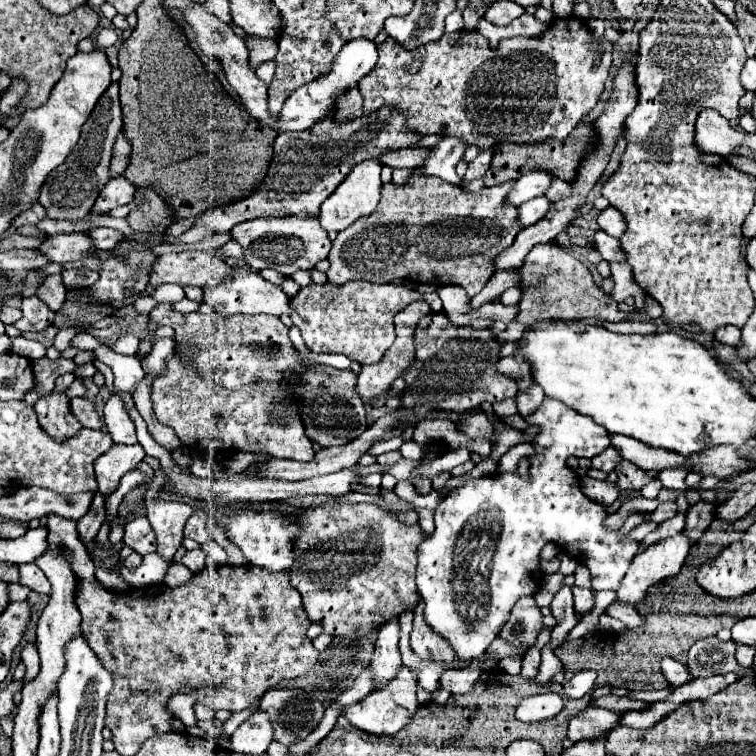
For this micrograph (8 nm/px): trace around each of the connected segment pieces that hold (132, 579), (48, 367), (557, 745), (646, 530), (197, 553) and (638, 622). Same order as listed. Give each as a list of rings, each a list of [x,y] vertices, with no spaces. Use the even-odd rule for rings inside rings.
[[[151,552],[143,558],[143,562],[135,570],[121,568],[121,574],[133,586],[155,586],[155,584],[163,582],[169,566],[171,566],[171,562],[163,560],[163,556],[159,552]]]
[[[39,358],[33,362],[33,372],[35,372],[35,382],[37,386],[25,396],[27,404],[35,404],[35,400],[39,400],[39,396],[47,396],[47,392],[51,392],[51,388],[55,388],[55,378],[67,372],[75,372],[75,362],[71,358],[57,358],[57,360],[49,360],[49,358]]]
[[[567,700],[565,710],[557,714],[555,718],[543,720],[543,722],[533,722],[529,724],[529,738],[535,742],[543,742],[541,746],[547,752],[561,752],[561,742],[567,736],[567,720],[575,716],[581,710],[577,700]]]
[[[648,522],[642,525],[639,525],[631,532],[631,539],[641,542],[642,539],[649,534],[659,528],[660,524],[654,522]]]
[[[195,548],[195,550],[187,550],[183,560],[181,560],[183,566],[187,566],[191,572],[197,572],[201,568],[207,566],[207,558],[205,558],[205,552],[201,548]]]
[[[611,604],[607,610],[605,610],[609,616],[613,616],[613,618],[619,618],[619,620],[623,620],[629,628],[639,628],[639,626],[643,626],[645,624],[645,620],[641,618],[641,614],[635,610],[635,606],[625,606],[625,604]]]

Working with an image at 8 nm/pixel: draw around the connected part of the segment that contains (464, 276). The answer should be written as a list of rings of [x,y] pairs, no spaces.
[[[413,174],[409,178],[409,182],[405,186],[395,186],[395,184],[385,184],[383,190],[381,190],[381,200],[377,204],[377,210],[369,216],[363,216],[359,220],[355,220],[355,224],[351,224],[347,230],[339,232],[337,238],[333,240],[333,246],[331,246],[331,252],[329,252],[329,264],[331,268],[327,270],[327,278],[331,284],[345,284],[345,282],[351,282],[351,280],[367,280],[367,282],[377,282],[377,284],[387,284],[387,282],[393,282],[393,280],[411,280],[411,282],[419,282],[419,284],[457,284],[461,288],[465,288],[465,292],[469,294],[469,298],[473,298],[485,284],[487,280],[493,276],[495,268],[491,268],[491,258],[499,256],[499,252],[503,252],[503,248],[509,248],[513,244],[513,238],[517,236],[517,232],[521,230],[519,222],[517,222],[517,208],[503,202],[503,198],[507,196],[507,192],[511,190],[513,182],[503,182],[503,184],[497,184],[497,186],[491,186],[491,188],[481,188],[479,192],[475,194],[467,194],[467,192],[461,192],[459,186],[455,184],[447,184],[439,178],[427,178],[427,176],[417,176]]]

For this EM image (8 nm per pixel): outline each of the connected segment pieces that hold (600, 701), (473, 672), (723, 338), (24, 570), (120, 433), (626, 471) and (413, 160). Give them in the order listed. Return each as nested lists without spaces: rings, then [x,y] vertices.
[[[609,694],[609,696],[599,696],[593,700],[593,706],[599,706],[599,708],[607,708],[611,712],[627,712],[627,710],[643,710],[647,708],[649,704],[647,702],[639,702],[639,700],[629,700],[625,696],[615,696],[615,694]]]
[[[471,664],[463,670],[447,670],[445,674],[441,674],[441,688],[451,694],[465,694],[475,686],[477,676],[479,676],[479,668]]]
[[[725,326],[725,328],[717,328],[715,332],[717,342],[721,344],[729,344],[729,346],[737,346],[739,338],[741,338],[741,330],[735,326]]]
[[[21,564],[19,566],[21,572],[21,584],[25,584],[27,588],[49,596],[51,594],[51,584],[47,580],[47,576],[43,574],[43,570],[39,570],[39,566],[35,564]]]
[[[111,396],[105,404],[105,426],[115,444],[137,444],[135,424],[129,414],[123,410],[123,404],[117,396]]]
[[[621,460],[615,466],[615,474],[617,474],[615,486],[619,488],[619,492],[627,492],[627,490],[641,492],[641,488],[653,480],[653,476],[649,476],[645,470],[637,468],[635,464],[631,464],[627,460]]]
[[[403,148],[403,150],[385,152],[379,158],[379,162],[391,168],[417,168],[419,164],[423,164],[425,156],[427,156],[425,148]]]

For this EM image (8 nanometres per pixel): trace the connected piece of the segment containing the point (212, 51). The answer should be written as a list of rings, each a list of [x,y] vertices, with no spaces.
[[[193,4],[191,8],[185,8],[185,10],[183,10],[183,20],[185,20],[185,22],[191,26],[191,30],[197,34],[197,42],[199,42],[201,50],[203,50],[209,58],[215,58],[215,60],[221,64],[221,68],[223,68],[223,72],[225,72],[229,84],[231,84],[231,86],[235,88],[235,92],[241,96],[241,102],[243,102],[245,110],[249,112],[249,116],[255,118],[255,120],[259,120],[263,126],[275,128],[277,116],[271,116],[271,112],[269,112],[269,108],[267,108],[267,84],[263,84],[263,82],[257,78],[257,74],[249,68],[249,54],[247,54],[245,40],[239,38],[239,36],[235,36],[233,30],[231,30],[231,26],[225,24],[225,22],[221,22],[219,18],[215,18],[215,16],[205,8],[205,4]]]

